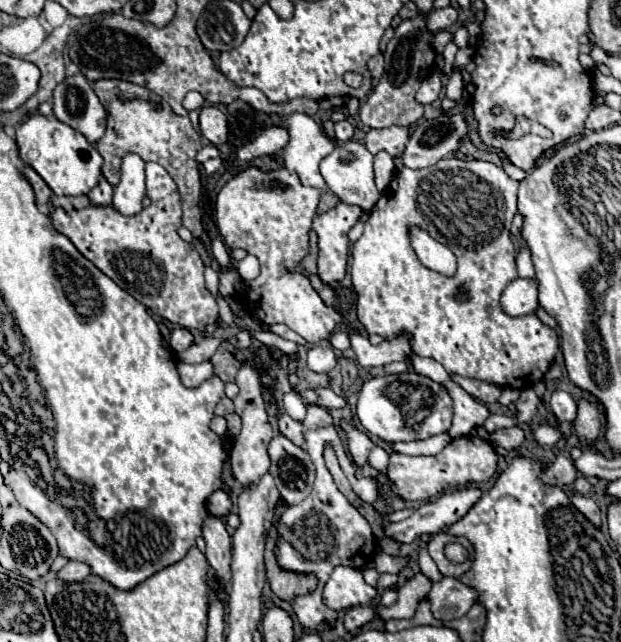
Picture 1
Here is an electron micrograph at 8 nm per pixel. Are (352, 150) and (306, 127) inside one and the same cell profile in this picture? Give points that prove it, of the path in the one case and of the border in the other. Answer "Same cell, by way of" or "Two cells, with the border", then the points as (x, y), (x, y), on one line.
Two cells, with the border (329, 190), (329, 187), (326, 185), (326, 181), (324, 181), (324, 178), (320, 173), (319, 166), (320, 163), (334, 150), (336, 142)

